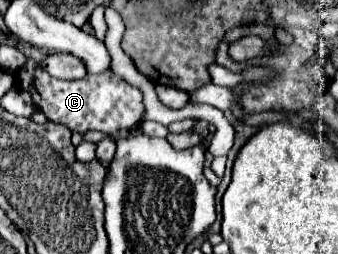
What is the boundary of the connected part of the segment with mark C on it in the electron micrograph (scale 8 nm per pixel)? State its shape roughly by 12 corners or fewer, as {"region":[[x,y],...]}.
{"region":[[113,71],[63,81],[17,73],[35,107],[71,131],[137,125],[143,93]]}

